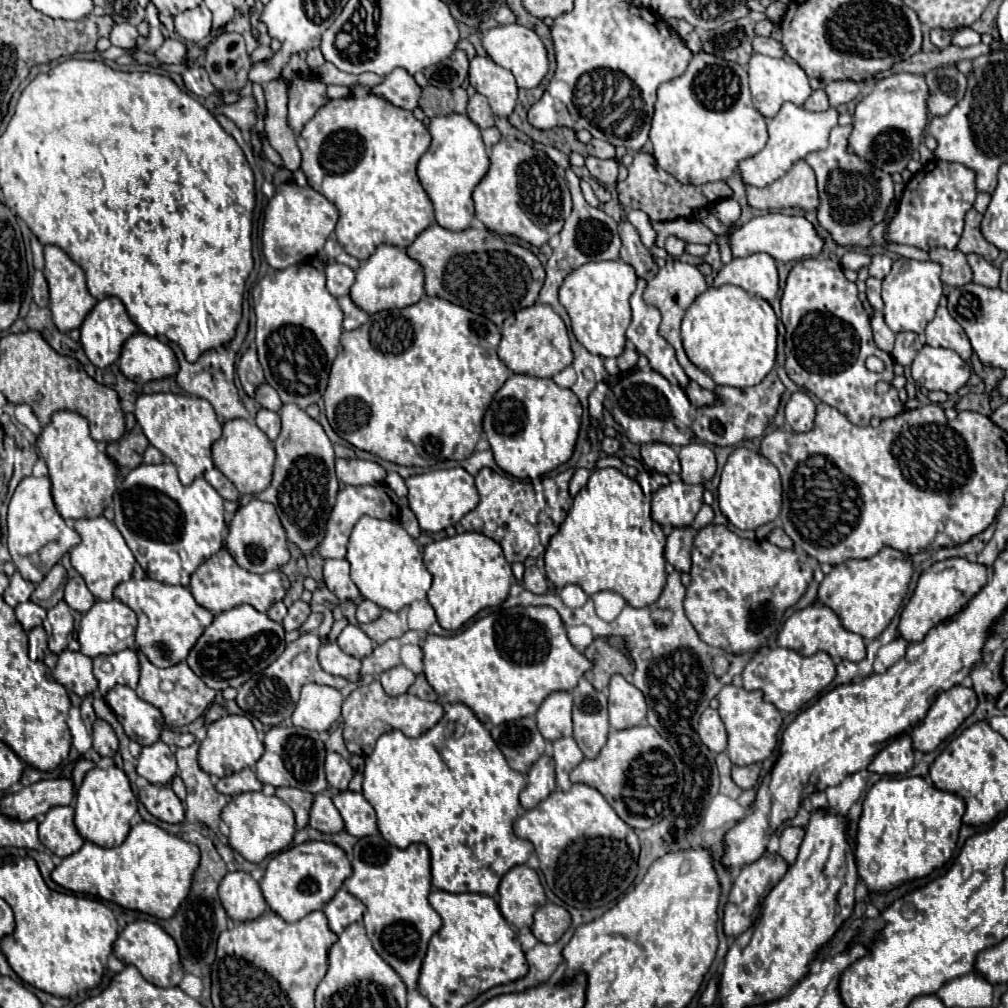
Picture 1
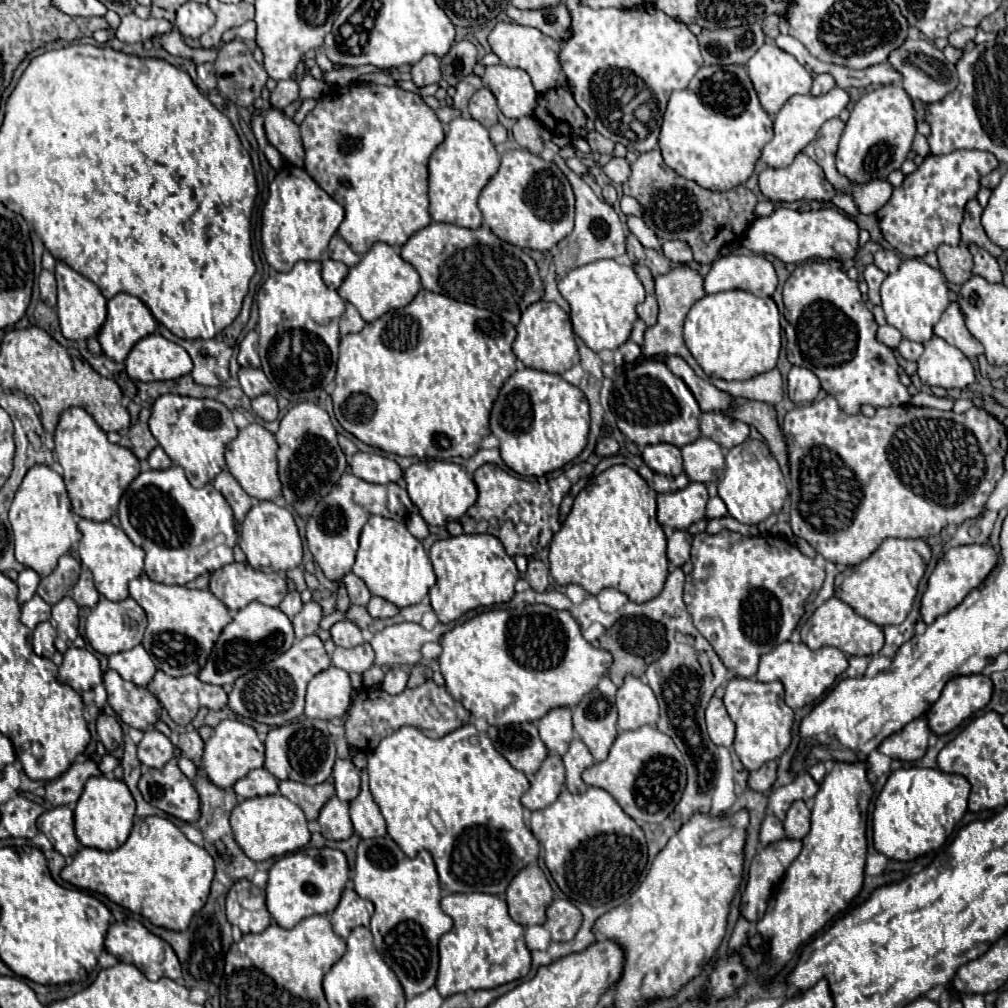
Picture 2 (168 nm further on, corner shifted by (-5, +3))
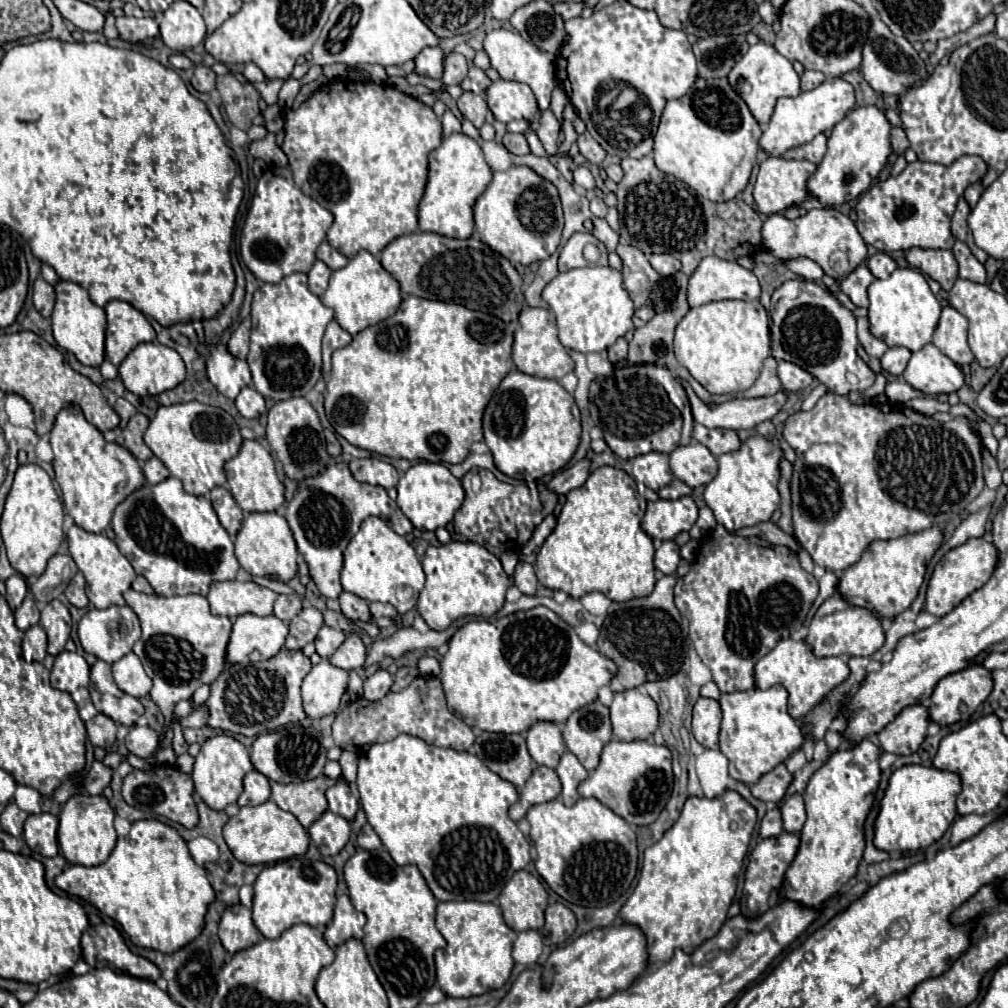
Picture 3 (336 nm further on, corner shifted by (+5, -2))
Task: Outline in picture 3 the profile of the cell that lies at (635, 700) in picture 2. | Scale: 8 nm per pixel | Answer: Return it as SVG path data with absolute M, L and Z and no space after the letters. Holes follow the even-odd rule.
M637 689L615 693L609 709L613 737L619 741L647 739L657 729L657 703Z

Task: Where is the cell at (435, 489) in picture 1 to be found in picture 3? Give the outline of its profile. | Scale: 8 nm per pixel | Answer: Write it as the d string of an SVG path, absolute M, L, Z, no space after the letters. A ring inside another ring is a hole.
M427 461L409 467L401 475L397 483L397 493L399 493L397 497L399 509L405 513L405 517L409 517L413 527L419 531L435 531L437 527L445 527L465 499L461 481L453 477L451 471L441 463L427 463Z

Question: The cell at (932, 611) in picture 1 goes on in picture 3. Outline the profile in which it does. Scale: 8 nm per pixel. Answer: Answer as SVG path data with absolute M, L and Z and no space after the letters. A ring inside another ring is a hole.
M969 539L967 543L947 551L941 561L935 565L935 571L927 585L927 597L925 597L925 611L943 617L953 607L957 607L965 597L969 597L975 589L983 587L985 581L989 581L993 569L997 563L997 549L993 543L985 539Z

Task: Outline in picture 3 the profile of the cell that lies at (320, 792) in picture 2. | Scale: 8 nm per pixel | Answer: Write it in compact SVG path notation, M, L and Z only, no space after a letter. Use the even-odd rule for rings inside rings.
M317 777L313 781L301 783L271 783L271 801L275 801L281 809L293 813L297 821L307 829L325 809L325 789L333 785L333 779Z

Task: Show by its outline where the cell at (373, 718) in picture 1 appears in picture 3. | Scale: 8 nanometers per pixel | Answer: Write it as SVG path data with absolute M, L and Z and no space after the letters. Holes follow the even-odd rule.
M417 677L401 693L387 693L383 699L377 701L367 701L365 697L359 697L351 701L347 709L339 711L333 721L335 745L355 753L363 753L373 743L391 741L401 733L415 735L435 747L451 747L457 751L471 749L475 741L473 729L447 709L441 681L437 677Z

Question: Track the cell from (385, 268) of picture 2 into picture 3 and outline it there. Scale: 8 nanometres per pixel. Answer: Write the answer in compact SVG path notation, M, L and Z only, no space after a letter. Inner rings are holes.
M363 249L355 257L351 257L343 269L331 273L329 287L321 301L335 311L335 319L339 321L339 325L351 335L355 335L361 329L367 329L369 325L381 323L385 317L391 317L399 309L401 287L397 279L383 269L379 259Z

